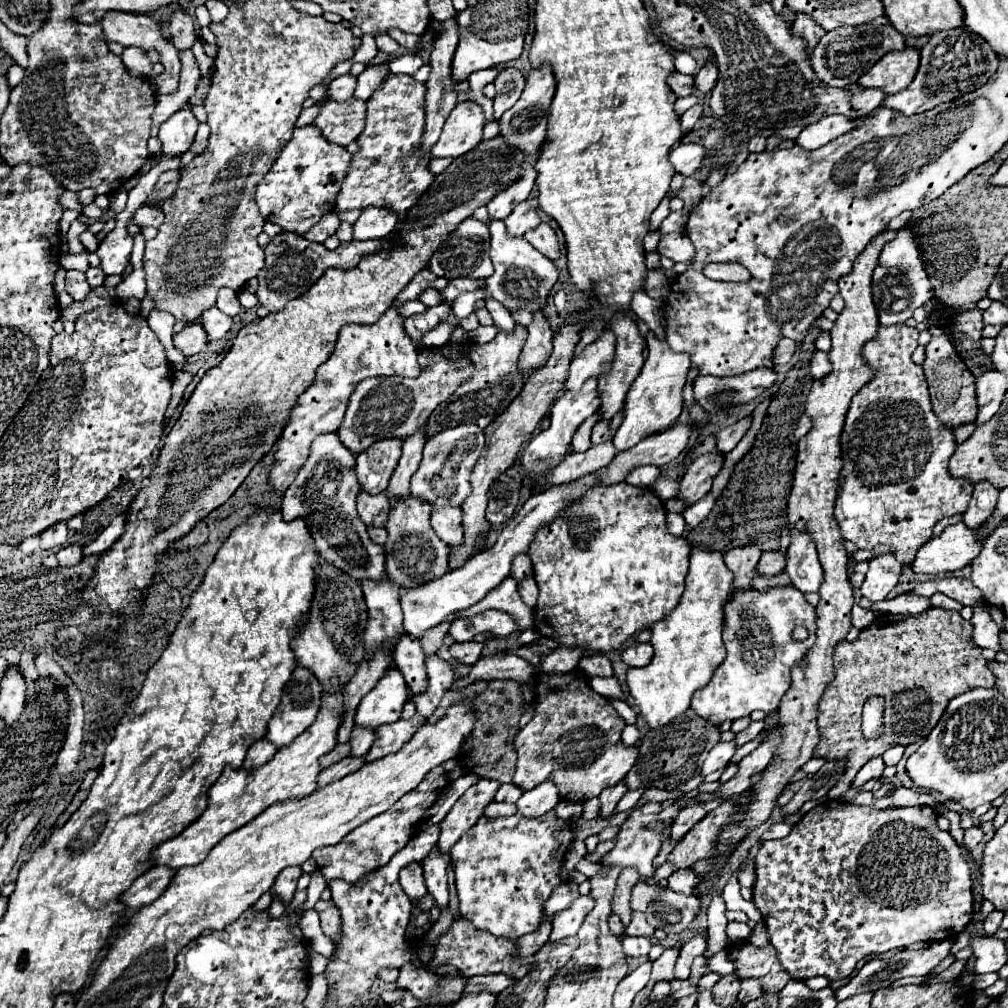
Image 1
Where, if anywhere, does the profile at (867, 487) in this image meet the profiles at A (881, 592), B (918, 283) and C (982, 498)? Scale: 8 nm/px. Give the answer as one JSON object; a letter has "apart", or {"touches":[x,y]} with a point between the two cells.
{"A":{"touches":[896,558]},"B":{"touches":[892,324]},"C":{"touches":[970,499]}}

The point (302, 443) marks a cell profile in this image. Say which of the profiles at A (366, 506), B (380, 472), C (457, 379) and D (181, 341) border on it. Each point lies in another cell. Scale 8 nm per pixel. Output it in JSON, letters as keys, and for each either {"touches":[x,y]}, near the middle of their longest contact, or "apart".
{"A":"apart","B":"apart","C":{"touches":[381,376]},"D":"apart"}

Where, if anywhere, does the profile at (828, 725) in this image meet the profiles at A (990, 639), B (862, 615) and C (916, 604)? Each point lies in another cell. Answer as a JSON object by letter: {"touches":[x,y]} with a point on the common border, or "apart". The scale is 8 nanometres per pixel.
{"A":{"touches":[970,635]},"B":{"touches":[868,625]},"C":{"touches":[907,613]}}

